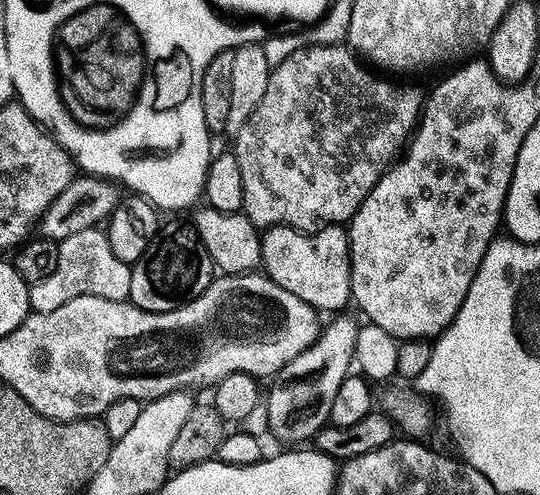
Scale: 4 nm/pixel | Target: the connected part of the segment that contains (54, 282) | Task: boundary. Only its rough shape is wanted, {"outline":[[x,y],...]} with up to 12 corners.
{"outline":[[107,231],[59,241],[54,274],[28,289],[32,312],[79,296],[128,300],[132,270]]}

